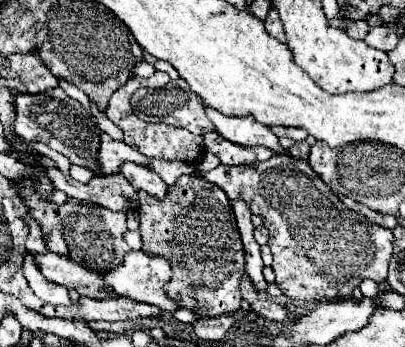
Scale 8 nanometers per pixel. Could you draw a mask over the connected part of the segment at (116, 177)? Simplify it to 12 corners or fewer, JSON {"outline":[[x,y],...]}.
{"outline":[[56,167],[44,169],[54,187],[78,201],[128,211],[136,189],[122,173],[84,185]]}

